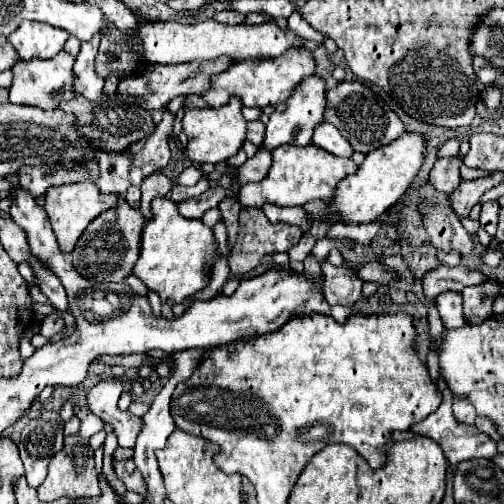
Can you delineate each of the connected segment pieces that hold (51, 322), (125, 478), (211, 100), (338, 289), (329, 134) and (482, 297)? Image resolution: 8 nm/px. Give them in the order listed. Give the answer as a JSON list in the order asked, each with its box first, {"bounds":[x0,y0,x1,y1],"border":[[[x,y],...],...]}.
[{"bounds":[40,313,66,337],"border":[[[54,313],[54,315],[50,315],[50,317],[46,317],[46,319],[42,321],[40,333],[42,333],[44,337],[54,337],[54,335],[62,333],[64,329],[66,329],[66,325],[64,325],[64,319],[62,319],[58,313]]]},{"bounds":[114,459,146,495],"border":[[[132,459],[114,463],[114,471],[116,471],[118,479],[126,485],[128,491],[136,491],[140,495],[146,495],[146,483],[144,483],[144,479],[142,479],[142,475]]]},{"bounds":[200,51,316,107],"border":[[[286,51],[284,55],[276,59],[262,59],[260,63],[234,63],[224,73],[210,77],[210,89],[200,93],[200,97],[206,101],[208,107],[222,107],[228,103],[232,95],[242,97],[246,107],[266,107],[266,105],[278,105],[288,99],[292,89],[308,75],[316,71],[314,57],[310,51]]]},{"bounds":[322,261,362,305],"border":[[[328,261],[322,263],[324,295],[328,305],[354,305],[362,299],[362,281],[348,269],[336,267]]]},{"bounds":[314,123,354,157],"border":[[[320,123],[320,127],[316,127],[314,145],[330,151],[336,157],[352,157],[354,153],[348,139],[344,139],[342,133],[332,123]]]},{"bounds":[464,279,500,323],"border":[[[488,279],[484,285],[464,287],[464,317],[472,323],[482,323],[492,317],[492,303],[498,297],[500,283],[496,279]]]}]

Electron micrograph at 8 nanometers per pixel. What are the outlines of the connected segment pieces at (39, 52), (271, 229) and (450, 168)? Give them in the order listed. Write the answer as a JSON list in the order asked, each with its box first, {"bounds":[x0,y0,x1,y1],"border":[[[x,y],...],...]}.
[{"bounds":[8,21,70,59],"border":[[[24,21],[8,39],[16,47],[20,59],[50,59],[64,49],[70,33],[46,23]]]},{"bounds":[228,207,302,275],"border":[[[242,207],[238,237],[232,247],[232,257],[228,261],[232,275],[244,275],[252,271],[260,263],[260,259],[268,253],[286,253],[290,247],[294,247],[300,241],[300,237],[302,237],[300,227],[288,223],[270,223],[260,207]]]},{"bounds":[430,157,460,193],"border":[[[460,157],[438,159],[430,171],[430,183],[440,193],[452,193],[460,183]]]}]

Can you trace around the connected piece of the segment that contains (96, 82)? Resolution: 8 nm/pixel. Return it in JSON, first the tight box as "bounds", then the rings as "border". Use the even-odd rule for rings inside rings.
{"bounds":[72,37,104,101],"border":[[[100,37],[82,43],[82,49],[74,63],[74,85],[72,85],[74,93],[88,101],[100,99],[104,87],[104,79],[100,79],[100,75],[94,69],[98,45],[100,45]]]}

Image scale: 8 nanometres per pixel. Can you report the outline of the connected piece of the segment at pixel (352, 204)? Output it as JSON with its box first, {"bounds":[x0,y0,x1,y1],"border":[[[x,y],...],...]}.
{"bounds":[330,133,426,225],"border":[[[402,133],[396,141],[374,149],[366,155],[364,163],[358,167],[356,175],[342,179],[336,189],[336,197],[330,201],[332,215],[340,217],[344,225],[370,223],[388,211],[410,187],[416,173],[420,171],[426,157],[426,137],[420,133]]]}

